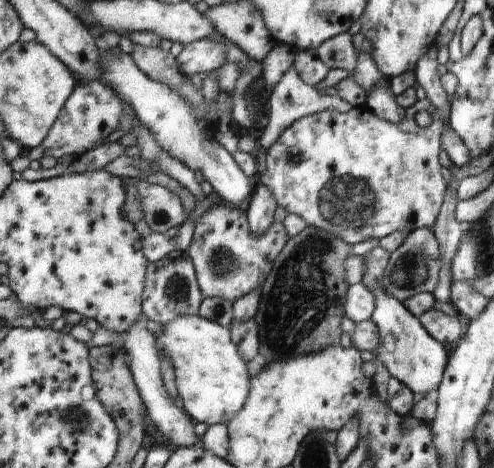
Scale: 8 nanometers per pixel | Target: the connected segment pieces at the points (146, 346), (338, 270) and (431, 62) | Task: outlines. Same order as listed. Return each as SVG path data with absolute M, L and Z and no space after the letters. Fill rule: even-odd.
M139 320L130 326L126 333L122 334L120 345L125 349L127 358L129 360L129 370L132 372L134 383L142 396L142 402L146 408L147 415L150 422L156 426L163 436L166 436L171 445L181 447L196 446L196 448L203 448L203 443L200 437L195 434L194 422L189 416L175 406L175 400L170 396L164 380L162 380L162 360L163 352L158 347L156 336L150 332L144 323Z
M308 225L298 236L289 238L288 245L273 263L269 277L265 279L264 284L261 284L258 312L254 316L258 324L259 354L266 360L266 365L272 361L286 362L288 358L298 358L302 354L318 354L340 342L342 336L340 322L344 316L342 306L346 302L350 288L346 279L348 252L350 252L350 244L344 242L341 236L327 233L314 226Z
M431 45L417 63L417 69L414 74L420 87L426 91L427 98L442 114L442 120L444 120L444 125L446 125L451 104L448 103L447 93L444 91L440 72L437 70L439 65L437 62L438 52L438 46Z

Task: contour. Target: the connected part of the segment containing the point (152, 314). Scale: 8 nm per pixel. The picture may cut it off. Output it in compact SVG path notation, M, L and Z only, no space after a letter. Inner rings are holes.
M175 250L165 258L149 265L146 274L146 290L144 294L145 316L160 324L170 324L178 316L197 316L198 310L203 302L202 292L198 287L194 264L188 252Z

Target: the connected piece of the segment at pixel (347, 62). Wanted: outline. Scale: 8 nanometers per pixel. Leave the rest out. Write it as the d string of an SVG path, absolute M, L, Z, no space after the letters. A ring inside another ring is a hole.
M338 34L335 38L330 38L319 49L318 55L321 56L322 62L330 69L344 69L348 73L353 73L358 64L356 55L354 36Z

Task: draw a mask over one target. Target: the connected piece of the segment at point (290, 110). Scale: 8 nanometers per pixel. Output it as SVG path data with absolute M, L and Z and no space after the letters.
M294 66L280 78L276 86L272 88L272 96L267 104L267 123L262 128L262 134L258 142L264 150L268 150L286 128L290 128L294 122L300 118L323 112L324 110L338 110L338 112L350 112L354 106L350 102L340 99L337 96L327 96L323 92L318 92L314 86L309 86L298 76Z

